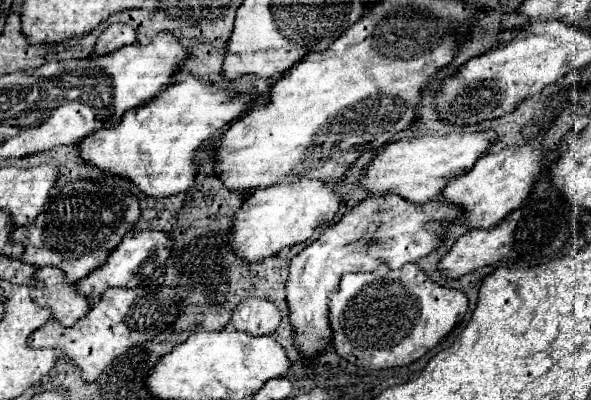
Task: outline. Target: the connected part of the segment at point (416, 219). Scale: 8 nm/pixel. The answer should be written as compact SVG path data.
M388 194L384 198L366 198L356 208L346 212L340 222L328 226L314 244L306 246L290 262L286 294L290 324L294 328L294 346L300 354L312 362L330 346L332 330L328 324L328 294L338 290L340 278L346 272L372 272L380 266L380 262L388 264L392 270L400 270L408 262L418 262L440 246L440 236L426 232L422 226L428 220L448 222L458 214L460 210L456 206L444 206L440 200L410 204L400 200L396 194Z

